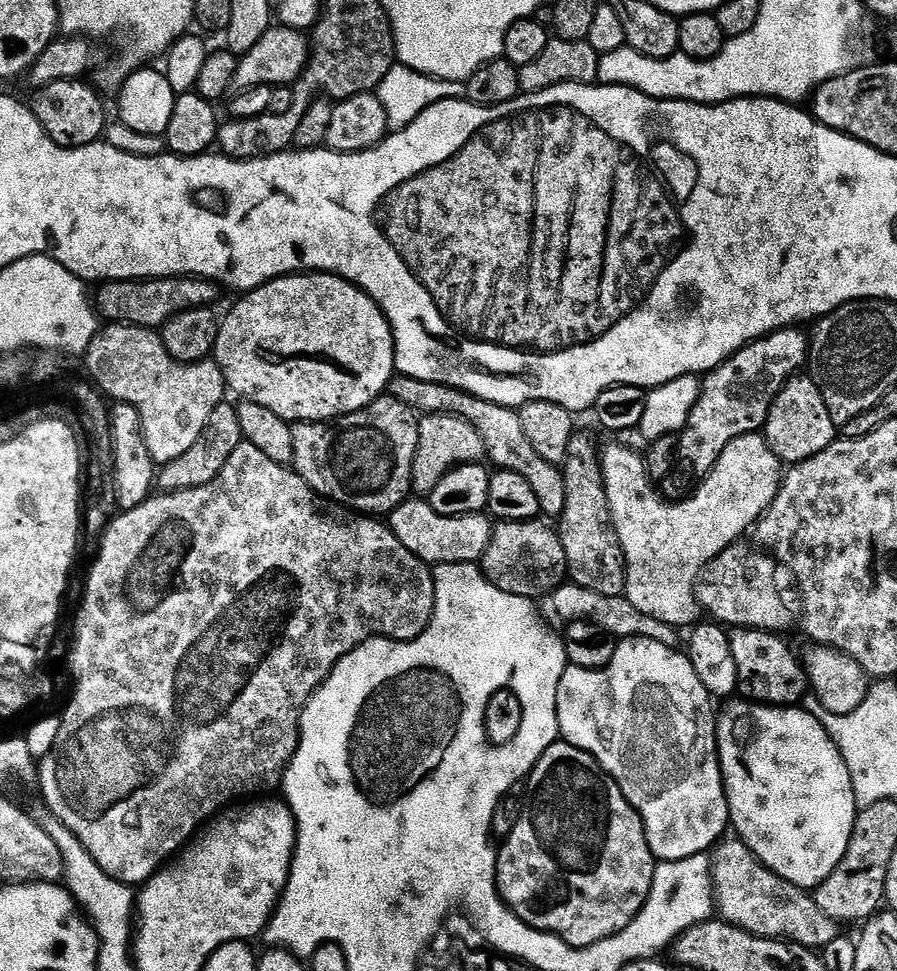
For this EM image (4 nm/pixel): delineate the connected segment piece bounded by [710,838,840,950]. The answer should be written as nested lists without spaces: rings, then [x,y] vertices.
[[[739,838],[721,839],[710,856],[714,908],[725,920],[752,936],[785,939],[804,948],[818,950],[840,934],[839,923],[817,906],[815,897],[803,888],[774,874]]]

